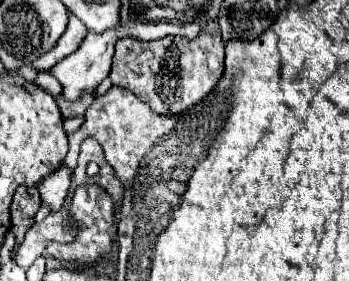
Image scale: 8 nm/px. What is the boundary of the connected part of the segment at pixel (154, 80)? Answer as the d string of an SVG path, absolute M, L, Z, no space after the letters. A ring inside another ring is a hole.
M201 32L195 40L181 36L165 36L153 42L141 42L135 38L121 38L115 44L115 56L111 66L111 82L123 90L131 90L155 110L159 116L181 114L199 104L223 76L223 40L221 36L209 36Z

